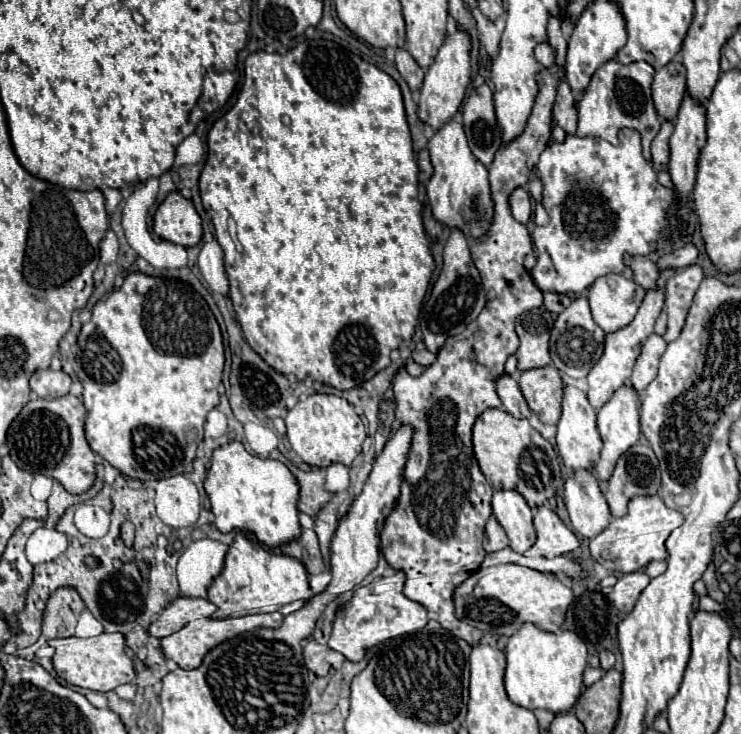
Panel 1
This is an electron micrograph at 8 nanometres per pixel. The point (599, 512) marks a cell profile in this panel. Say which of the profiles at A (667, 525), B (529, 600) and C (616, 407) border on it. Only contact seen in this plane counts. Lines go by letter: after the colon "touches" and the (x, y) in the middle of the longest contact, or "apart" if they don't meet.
A: touches (601, 531)
B: apart
C: touches (596, 476)

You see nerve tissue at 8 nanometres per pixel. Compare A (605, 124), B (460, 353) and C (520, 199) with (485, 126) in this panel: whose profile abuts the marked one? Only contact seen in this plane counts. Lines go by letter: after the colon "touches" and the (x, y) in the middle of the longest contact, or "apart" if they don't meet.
A: apart
B: touches (495, 155)
C: apart

